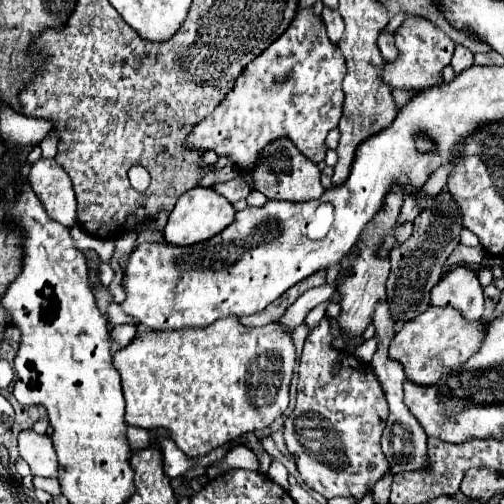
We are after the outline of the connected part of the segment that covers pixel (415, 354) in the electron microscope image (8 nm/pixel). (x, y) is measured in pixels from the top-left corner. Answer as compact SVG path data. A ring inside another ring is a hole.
M430 306L426 312L406 322L406 326L394 336L390 344L390 358L404 364L408 380L416 384L436 384L444 374L462 368L462 364L478 352L482 338L486 338L486 330L488 324L482 318L478 318L478 322L466 322L466 318L462 318L458 310L450 310L450 306Z

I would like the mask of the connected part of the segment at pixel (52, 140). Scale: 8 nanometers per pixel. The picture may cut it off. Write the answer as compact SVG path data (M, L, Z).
M49 132L46 138L40 143L42 149L42 157L54 158L57 154L58 136L54 132Z

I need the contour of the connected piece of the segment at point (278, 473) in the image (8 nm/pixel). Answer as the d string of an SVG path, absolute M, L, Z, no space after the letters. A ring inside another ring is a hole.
M272 458L272 466L270 466L270 480L274 480L276 484L280 484L284 490L288 490L288 472L286 468Z

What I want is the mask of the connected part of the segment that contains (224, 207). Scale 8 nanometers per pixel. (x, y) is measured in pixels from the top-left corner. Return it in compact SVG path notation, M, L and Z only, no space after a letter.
M196 186L178 198L174 210L168 216L168 224L164 228L164 238L166 238L166 242L176 244L176 246L198 244L198 242L204 242L204 240L216 236L226 226L230 226L234 222L234 216L236 216L234 206L222 194L218 194L214 188Z

